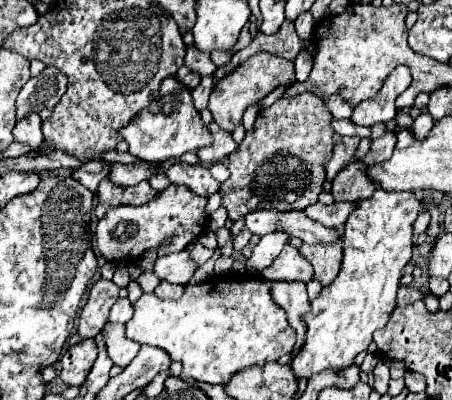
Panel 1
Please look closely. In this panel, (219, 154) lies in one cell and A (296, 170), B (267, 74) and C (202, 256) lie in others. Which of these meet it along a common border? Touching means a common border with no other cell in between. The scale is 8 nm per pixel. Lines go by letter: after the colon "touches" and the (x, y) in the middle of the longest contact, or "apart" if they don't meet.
A: touches (231, 153)
B: touches (221, 127)
C: apart

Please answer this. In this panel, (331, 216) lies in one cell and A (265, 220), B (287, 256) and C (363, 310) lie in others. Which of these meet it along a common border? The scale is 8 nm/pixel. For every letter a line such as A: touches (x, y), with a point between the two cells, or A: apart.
A: touches (320, 222)
B: apart
C: touches (348, 216)

